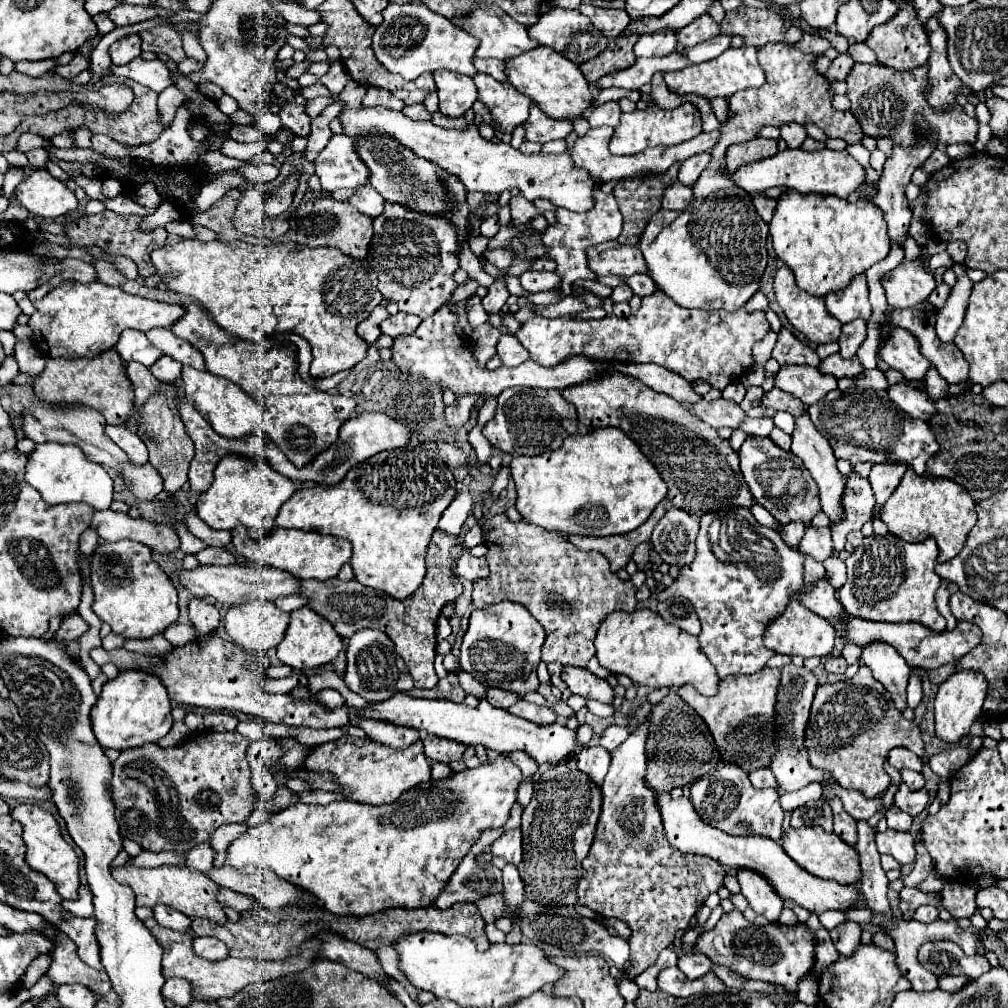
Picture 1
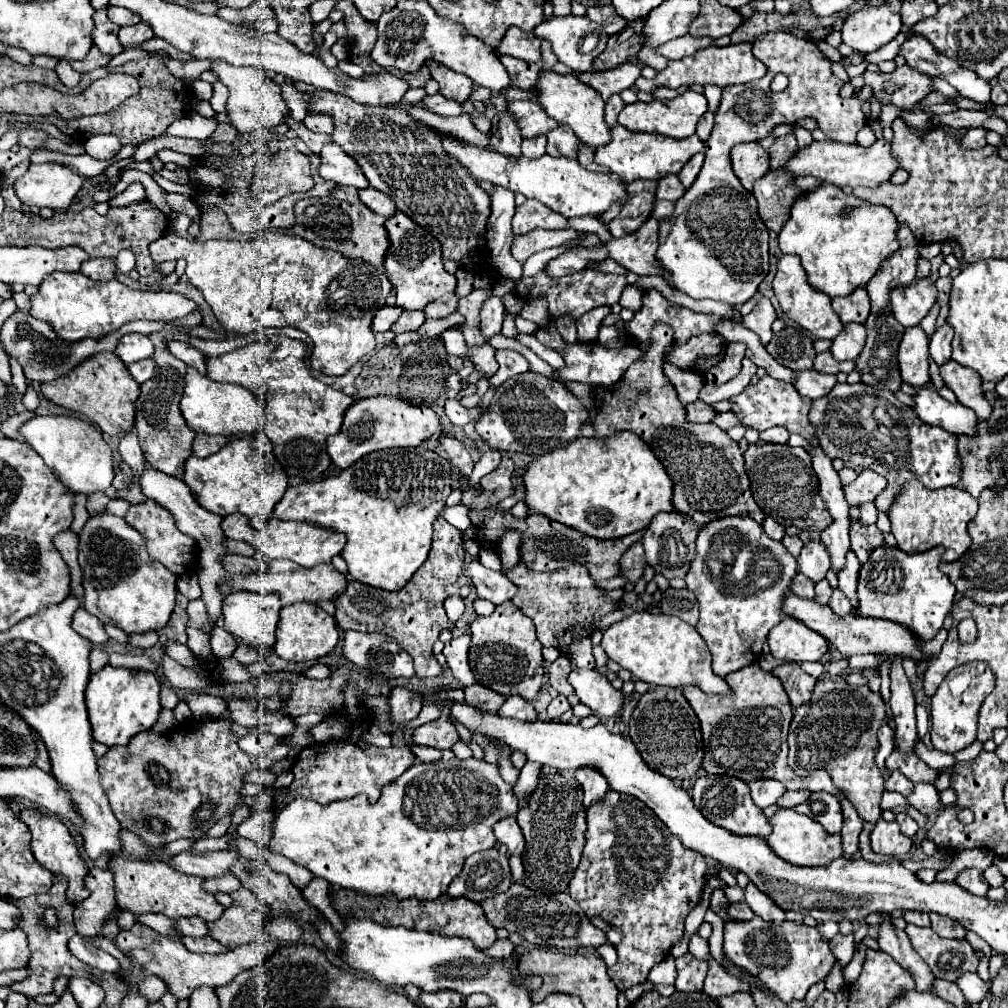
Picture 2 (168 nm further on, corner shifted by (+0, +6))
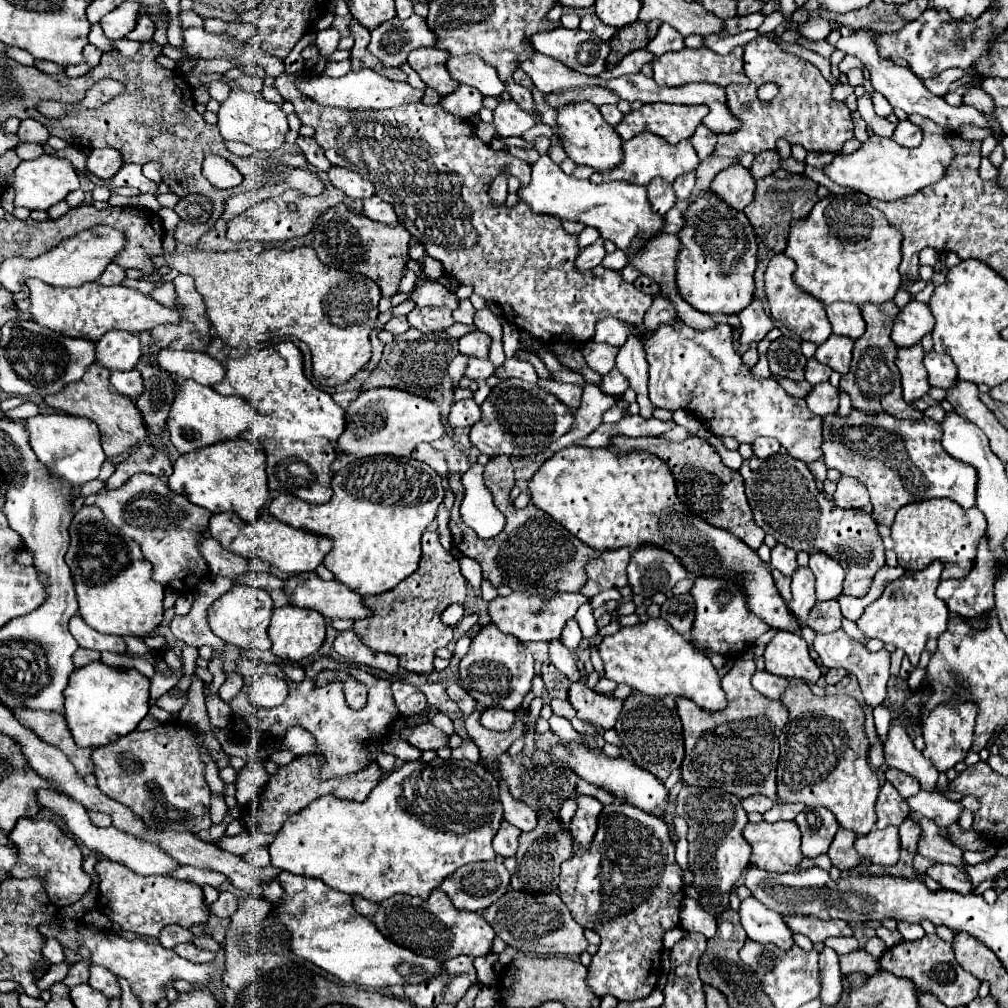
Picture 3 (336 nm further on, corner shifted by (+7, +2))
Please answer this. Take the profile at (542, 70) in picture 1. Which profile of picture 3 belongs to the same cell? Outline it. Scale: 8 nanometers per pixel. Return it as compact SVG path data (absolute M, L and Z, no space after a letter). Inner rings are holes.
M573 102L571 106L561 106L557 110L557 134L563 142L565 152L575 164L585 164L599 172L607 172L621 162L623 140L613 130L613 126L603 120L599 108L591 106L591 102Z

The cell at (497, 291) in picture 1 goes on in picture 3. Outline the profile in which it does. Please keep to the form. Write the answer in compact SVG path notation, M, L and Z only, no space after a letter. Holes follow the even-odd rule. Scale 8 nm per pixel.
M475 330L459 338L459 352L465 356L477 356L477 358L487 358L491 348L491 338L489 334Z

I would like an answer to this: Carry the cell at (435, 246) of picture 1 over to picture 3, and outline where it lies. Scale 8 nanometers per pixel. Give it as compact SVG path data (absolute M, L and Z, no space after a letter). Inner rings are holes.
M423 272L417 274L417 282L409 300L413 300L415 306L419 308L421 306L445 306L449 310L457 308L457 298L453 296L453 292L447 286L427 278Z

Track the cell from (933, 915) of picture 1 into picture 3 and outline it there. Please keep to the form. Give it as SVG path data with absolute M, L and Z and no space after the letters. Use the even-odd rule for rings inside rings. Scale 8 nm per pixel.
M899 922L897 930L903 934L905 940L917 940L925 936L925 930L921 928L921 924L911 924L911 922Z

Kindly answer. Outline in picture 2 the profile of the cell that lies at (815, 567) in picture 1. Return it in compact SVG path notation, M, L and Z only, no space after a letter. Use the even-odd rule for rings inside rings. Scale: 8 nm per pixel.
M828 580L818 582L818 584L816 584L816 598L814 598L814 600L816 600L818 604L826 606L826 604L828 604L828 600L830 600L830 596L832 596L832 588L830 588Z

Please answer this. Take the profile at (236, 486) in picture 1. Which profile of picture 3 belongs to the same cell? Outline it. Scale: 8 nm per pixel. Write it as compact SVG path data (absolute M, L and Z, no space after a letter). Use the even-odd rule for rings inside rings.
M245 438L225 440L179 456L167 482L175 494L183 494L185 498L189 498L189 502L213 514L235 512L247 522L255 522L259 510L269 500L263 448L261 444L251 444Z

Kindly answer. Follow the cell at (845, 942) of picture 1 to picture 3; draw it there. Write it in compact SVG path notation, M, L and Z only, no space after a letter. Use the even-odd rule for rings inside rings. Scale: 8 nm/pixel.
M823 948L819 956L821 970L821 994L823 1004L837 1004L841 998L841 972L839 972L839 956L831 948Z

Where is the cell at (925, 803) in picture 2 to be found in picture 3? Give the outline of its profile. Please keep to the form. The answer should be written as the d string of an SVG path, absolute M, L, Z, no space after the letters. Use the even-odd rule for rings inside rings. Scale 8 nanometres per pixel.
M921 790L919 794L911 796L907 800L907 804L909 804L911 810L923 814L925 818L935 820L935 824L941 826L941 828L945 828L947 824L955 822L959 818L961 810L963 810L961 804L947 800L943 794L927 792L927 790Z

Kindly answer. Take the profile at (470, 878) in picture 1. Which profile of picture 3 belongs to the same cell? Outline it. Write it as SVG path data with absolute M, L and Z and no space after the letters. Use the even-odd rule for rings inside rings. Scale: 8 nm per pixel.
M495 860L473 862L447 876L439 888L451 898L455 908L479 912L509 890L509 872Z

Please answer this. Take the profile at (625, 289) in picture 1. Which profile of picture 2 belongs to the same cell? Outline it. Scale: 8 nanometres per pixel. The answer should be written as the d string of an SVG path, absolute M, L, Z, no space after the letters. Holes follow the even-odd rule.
M628 286L628 288L622 292L620 306L622 306L622 308L628 308L628 310L632 310L632 312L638 312L638 310L642 308L642 290L636 288L636 286Z

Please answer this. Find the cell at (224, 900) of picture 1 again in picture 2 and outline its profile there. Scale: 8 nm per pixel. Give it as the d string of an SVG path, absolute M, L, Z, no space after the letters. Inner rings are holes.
M228 872L228 874L222 874L218 878L204 878L202 886L212 894L216 894L216 892L228 892L230 894L230 892L240 888L240 882L232 872Z

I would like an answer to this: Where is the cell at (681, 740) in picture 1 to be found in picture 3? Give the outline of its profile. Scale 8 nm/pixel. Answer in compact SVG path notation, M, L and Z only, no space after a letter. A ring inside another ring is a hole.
M631 692L631 696L623 702L615 730L633 762L639 768L655 774L659 780L665 780L673 770L681 768L685 756L685 738L673 696L655 698L641 692Z

